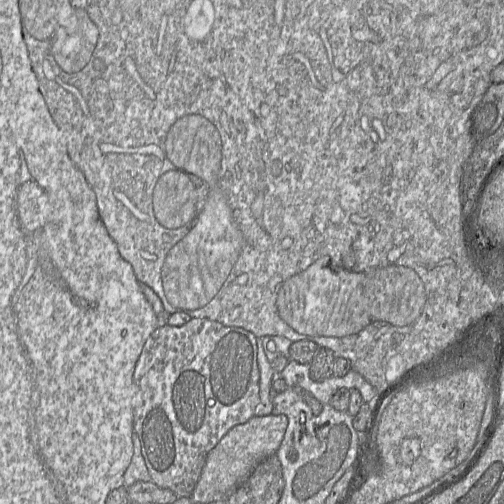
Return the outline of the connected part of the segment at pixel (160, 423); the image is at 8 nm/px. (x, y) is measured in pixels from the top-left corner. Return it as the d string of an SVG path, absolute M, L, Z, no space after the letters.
M191 318L182 326L161 325L147 340L134 371L136 393L133 400L133 431L138 436L141 445L141 454L152 482L156 485L171 490L179 498L191 497L205 466L208 453L231 428L247 422L256 415L256 409L260 403L260 370L257 361L257 343L258 338L251 332L239 327L225 326L208 318Z

